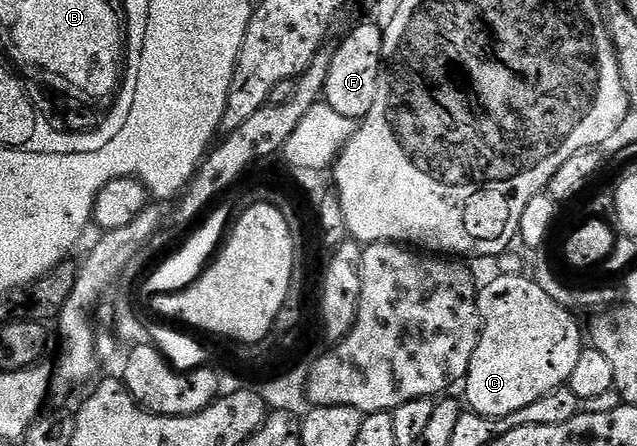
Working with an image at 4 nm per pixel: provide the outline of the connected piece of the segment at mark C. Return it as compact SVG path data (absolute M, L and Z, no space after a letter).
M499 274L495 276L495 279L493 279L484 290L482 287L482 289L478 291L477 301L479 304L479 320L481 323L479 343L473 352L473 360L469 364L465 379L467 402L471 405L468 406L470 413L480 414L486 418L509 416L513 412L521 412L525 408L542 403L548 396L554 395L570 383L571 377L573 376L573 367L577 365L577 360L581 360L581 352L585 349L584 331L583 334L579 331L579 322L571 315L574 313L572 313L568 307L557 304L557 300L553 300L553 296L546 294L545 288L541 288L536 284L534 277L524 276L523 274Z

